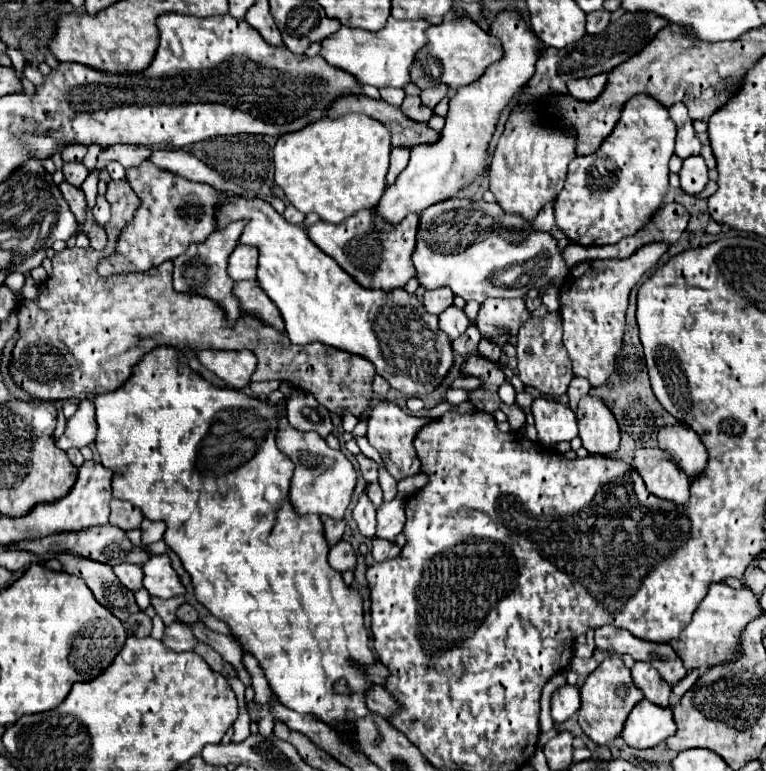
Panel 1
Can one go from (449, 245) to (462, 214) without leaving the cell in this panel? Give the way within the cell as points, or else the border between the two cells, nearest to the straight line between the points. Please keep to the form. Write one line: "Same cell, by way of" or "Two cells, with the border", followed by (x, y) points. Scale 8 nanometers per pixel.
Same cell, by way of (454, 230)

